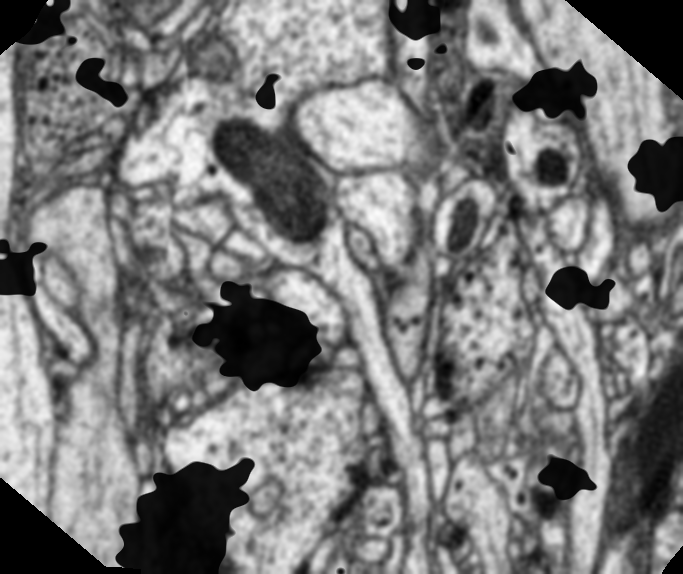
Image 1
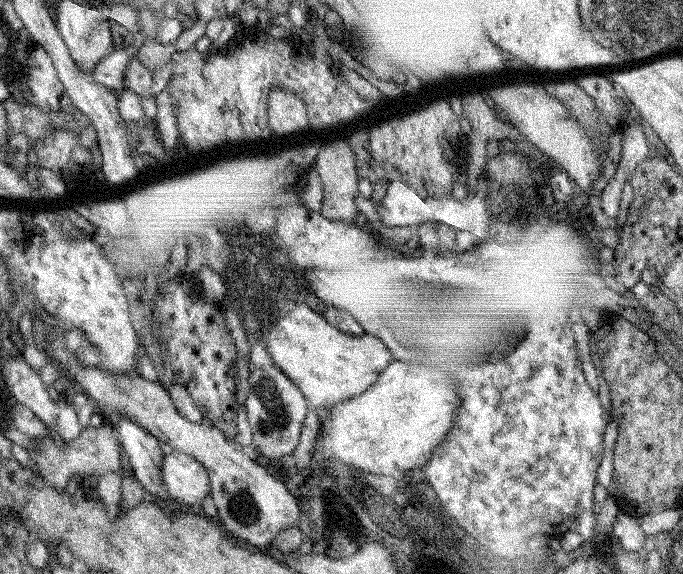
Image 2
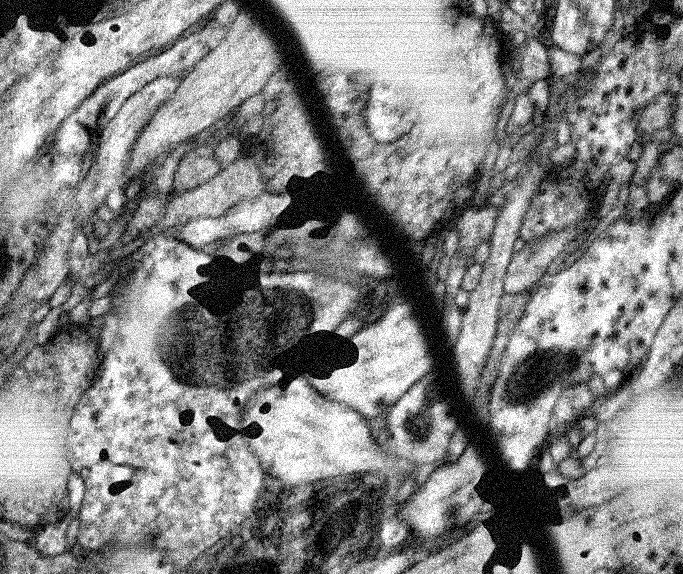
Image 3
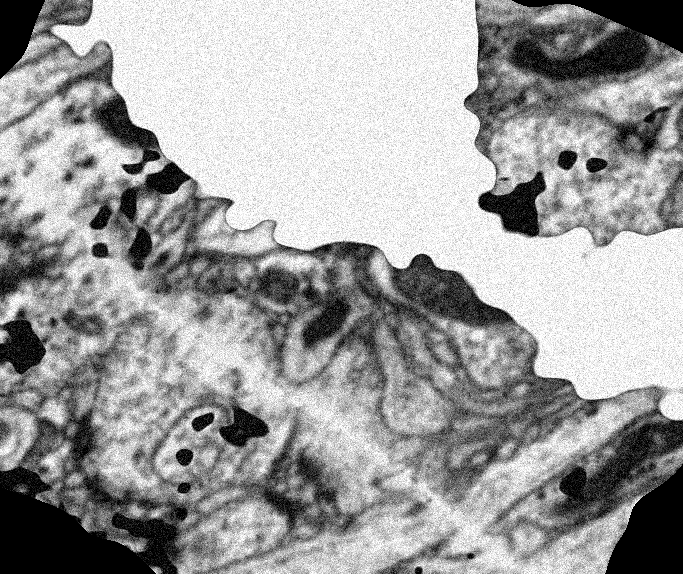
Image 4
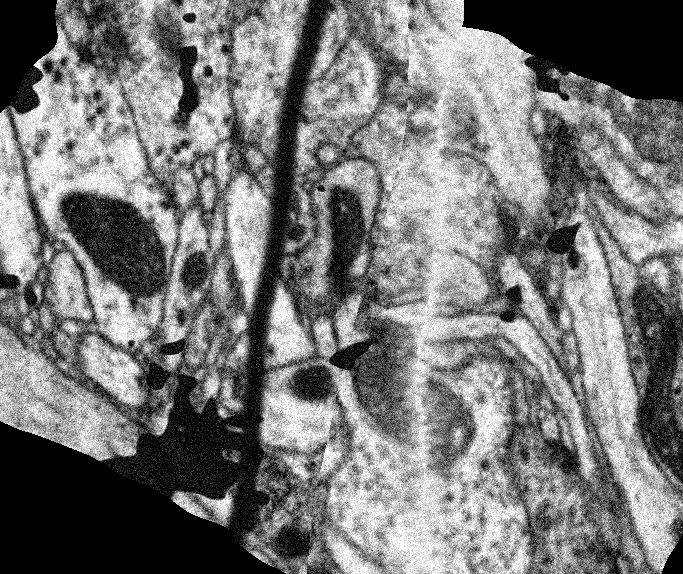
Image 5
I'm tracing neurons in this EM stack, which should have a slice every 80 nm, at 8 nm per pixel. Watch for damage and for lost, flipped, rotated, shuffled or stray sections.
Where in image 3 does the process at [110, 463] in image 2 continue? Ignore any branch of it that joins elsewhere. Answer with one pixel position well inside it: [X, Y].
[600, 486]

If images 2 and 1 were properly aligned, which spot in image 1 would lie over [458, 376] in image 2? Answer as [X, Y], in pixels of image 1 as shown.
[307, 129]

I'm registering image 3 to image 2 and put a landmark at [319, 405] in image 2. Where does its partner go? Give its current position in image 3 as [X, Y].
[367, 413]

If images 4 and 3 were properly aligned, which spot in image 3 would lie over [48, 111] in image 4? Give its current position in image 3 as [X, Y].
[655, 327]

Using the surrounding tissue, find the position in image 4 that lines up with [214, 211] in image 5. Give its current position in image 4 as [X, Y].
[187, 203]

